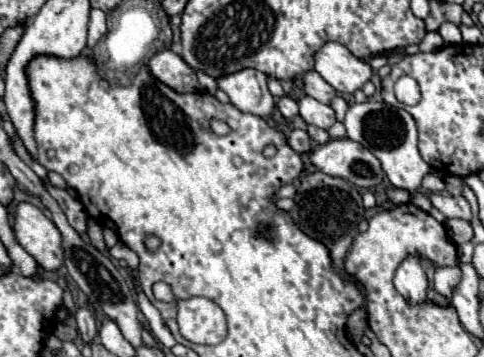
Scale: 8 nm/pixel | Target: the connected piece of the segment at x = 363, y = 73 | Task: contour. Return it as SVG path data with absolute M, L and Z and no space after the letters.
M327 42L315 54L315 70L339 94L353 94L371 78L371 66L355 58L343 44Z

